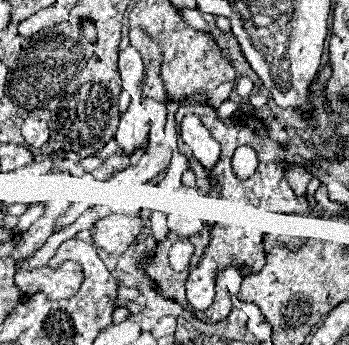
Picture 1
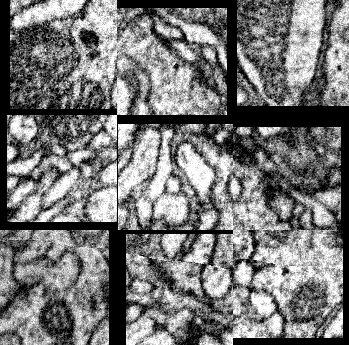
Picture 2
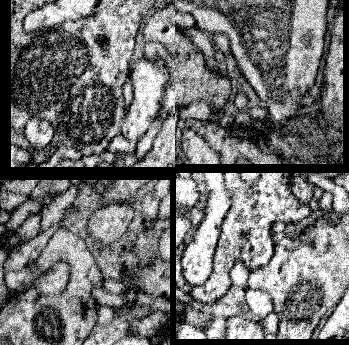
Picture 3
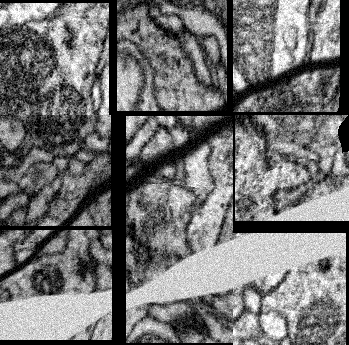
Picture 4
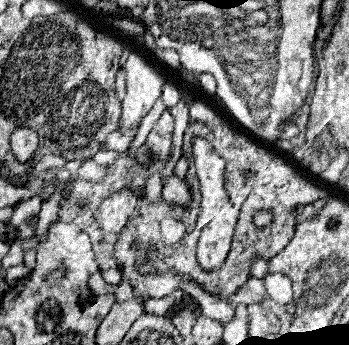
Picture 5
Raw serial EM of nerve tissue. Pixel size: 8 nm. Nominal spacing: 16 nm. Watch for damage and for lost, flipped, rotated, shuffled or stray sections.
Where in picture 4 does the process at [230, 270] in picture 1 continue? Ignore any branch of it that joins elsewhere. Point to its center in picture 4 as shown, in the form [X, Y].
[252, 296]

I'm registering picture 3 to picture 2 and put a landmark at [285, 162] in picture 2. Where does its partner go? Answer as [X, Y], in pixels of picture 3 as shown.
[299, 144]

